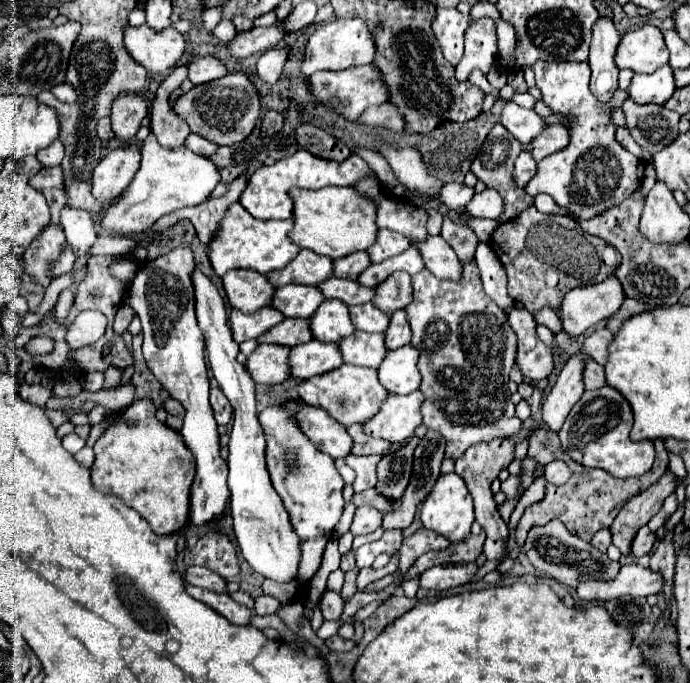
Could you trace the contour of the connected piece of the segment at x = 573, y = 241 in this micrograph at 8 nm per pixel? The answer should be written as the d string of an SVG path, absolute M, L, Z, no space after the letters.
M534 206L526 208L516 220L504 222L492 234L490 246L508 272L508 294L530 312L548 306L560 314L566 292L602 282L620 266L620 252L616 248L584 232L572 218L548 216Z

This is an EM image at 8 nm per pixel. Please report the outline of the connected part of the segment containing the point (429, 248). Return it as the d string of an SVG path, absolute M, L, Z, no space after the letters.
M428 236L424 244L416 244L426 268L440 280L462 280L462 262L458 260L452 246L442 236Z

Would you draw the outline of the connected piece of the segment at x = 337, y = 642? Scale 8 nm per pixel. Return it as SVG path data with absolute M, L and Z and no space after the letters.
M332 636L332 640L328 638L328 640L324 640L326 642L326 646L330 648L330 650L336 650L336 652L346 652L346 650L352 650L354 648L354 640L344 640L344 638L340 638L340 636Z

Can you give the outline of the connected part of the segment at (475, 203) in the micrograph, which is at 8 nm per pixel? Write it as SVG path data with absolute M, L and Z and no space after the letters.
M486 188L484 192L474 194L474 198L466 204L466 210L474 218L498 218L504 212L504 200L496 190Z

